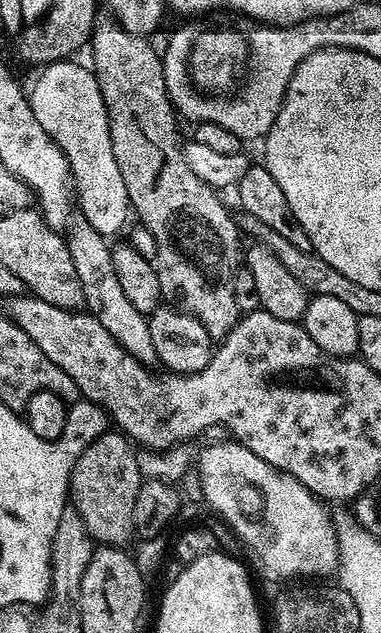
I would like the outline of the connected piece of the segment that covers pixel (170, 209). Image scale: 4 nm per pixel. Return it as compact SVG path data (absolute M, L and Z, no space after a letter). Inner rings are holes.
M99 16L91 27L89 51L95 61L93 65L93 82L97 94L103 97L102 109L107 111L107 127L113 140L113 156L117 159L117 168L121 168L121 180L125 180L125 192L130 209L138 221L157 240L157 252L154 256L157 284L161 284L163 302L174 309L184 310L201 324L213 340L222 340L238 324L240 310L234 299L235 258L231 253L241 239L241 230L231 219L229 211L223 207L218 198L216 187L207 186L185 164L181 149L181 137L175 131L177 115L167 94L165 72L160 51L150 46L142 34L134 34L110 16Z

